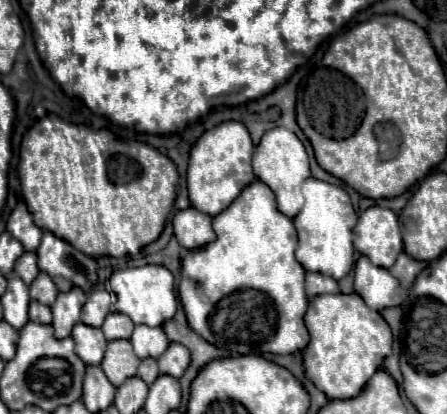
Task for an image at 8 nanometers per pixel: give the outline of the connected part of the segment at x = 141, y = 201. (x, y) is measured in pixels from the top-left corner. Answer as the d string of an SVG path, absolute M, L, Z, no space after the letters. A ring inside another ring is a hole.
M50 113L28 129L20 155L18 177L22 195L40 229L54 233L90 257L136 255L160 237L176 199L178 171L174 161L158 149L140 141L122 141L108 129L94 131L88 125L62 121Z

